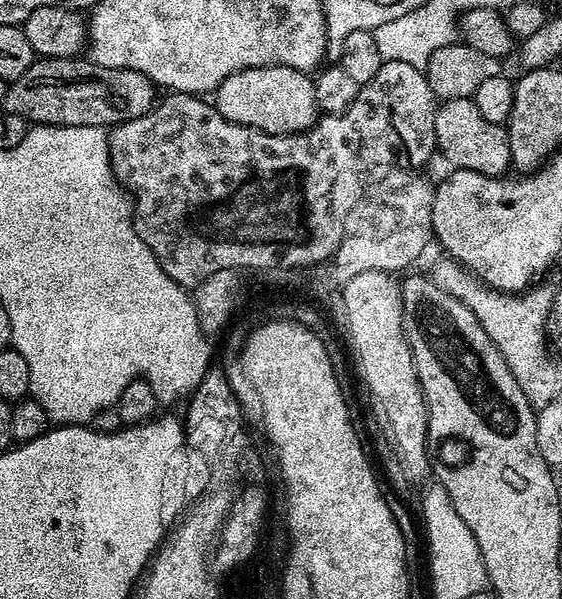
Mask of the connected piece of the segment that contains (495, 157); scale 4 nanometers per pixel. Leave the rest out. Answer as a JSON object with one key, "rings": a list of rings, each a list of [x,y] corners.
{"rings":[[[473,98],[445,99],[435,109],[434,119],[437,153],[443,154],[453,169],[480,172],[493,178],[503,177],[511,169],[510,141],[505,125],[497,126],[492,124],[492,120],[484,120],[484,115],[476,108]]]}

